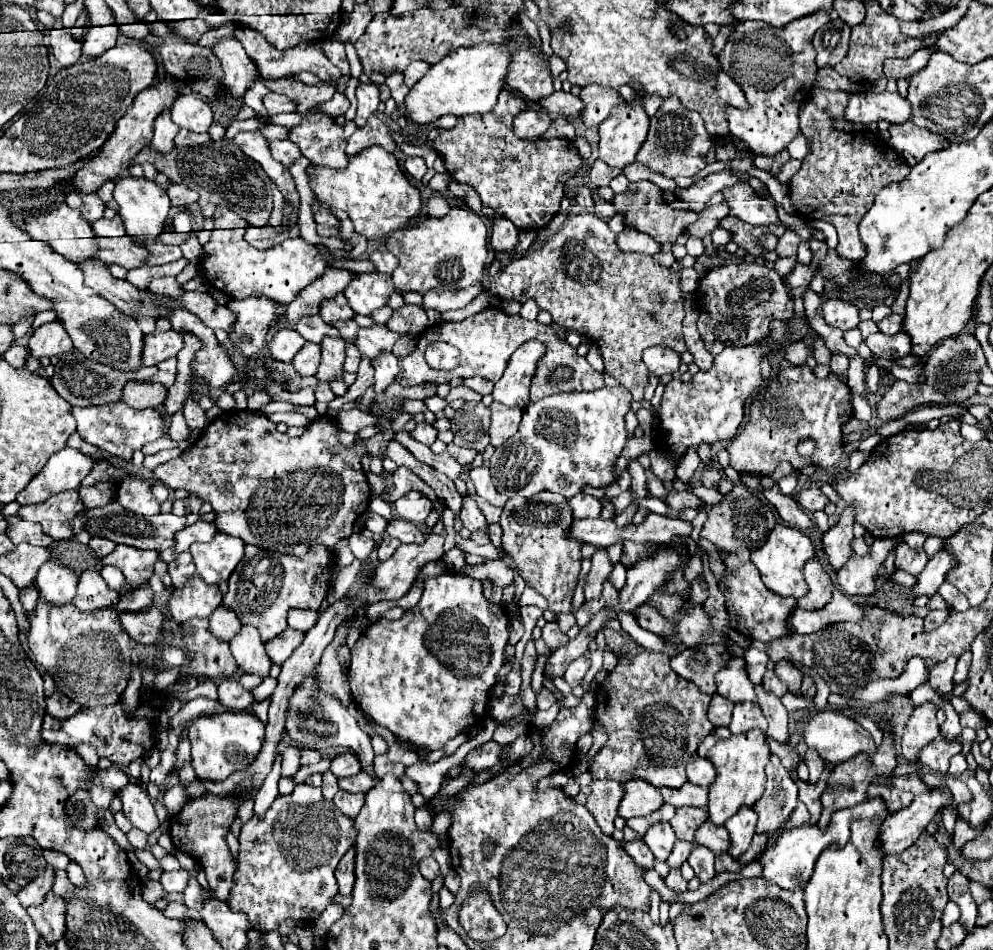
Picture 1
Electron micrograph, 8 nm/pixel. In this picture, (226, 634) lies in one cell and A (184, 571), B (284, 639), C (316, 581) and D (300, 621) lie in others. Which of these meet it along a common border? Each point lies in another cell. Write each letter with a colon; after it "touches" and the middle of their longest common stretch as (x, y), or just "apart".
A: apart
B: apart
C: touches (234, 611)
D: apart

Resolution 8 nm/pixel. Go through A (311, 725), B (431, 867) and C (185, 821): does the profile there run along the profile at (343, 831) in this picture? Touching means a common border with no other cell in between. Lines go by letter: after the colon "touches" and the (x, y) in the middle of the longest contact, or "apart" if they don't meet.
A: apart
B: apart
C: touches (233, 880)

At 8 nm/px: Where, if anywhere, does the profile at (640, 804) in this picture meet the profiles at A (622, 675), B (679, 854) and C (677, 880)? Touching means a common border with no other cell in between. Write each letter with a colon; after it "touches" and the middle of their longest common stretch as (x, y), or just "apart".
A: touches (644, 781)
B: apart
C: apart

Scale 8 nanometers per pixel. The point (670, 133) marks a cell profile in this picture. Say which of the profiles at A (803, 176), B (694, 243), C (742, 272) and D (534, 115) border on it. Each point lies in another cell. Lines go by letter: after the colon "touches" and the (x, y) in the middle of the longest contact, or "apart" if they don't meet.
A: apart
B: apart
C: apart
D: apart

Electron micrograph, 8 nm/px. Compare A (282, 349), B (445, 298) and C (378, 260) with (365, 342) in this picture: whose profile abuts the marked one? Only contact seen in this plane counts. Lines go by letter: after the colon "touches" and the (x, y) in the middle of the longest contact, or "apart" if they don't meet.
A: apart
B: apart
C: apart

